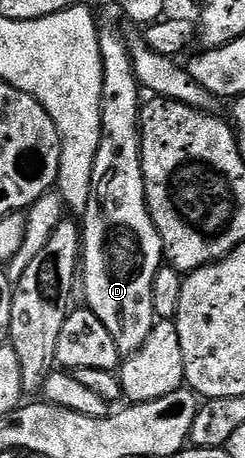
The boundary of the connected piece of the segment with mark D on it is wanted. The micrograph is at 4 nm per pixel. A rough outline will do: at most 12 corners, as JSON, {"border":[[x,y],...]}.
{"border":[[102,30],[81,289],[123,357],[157,322],[142,88]]}

